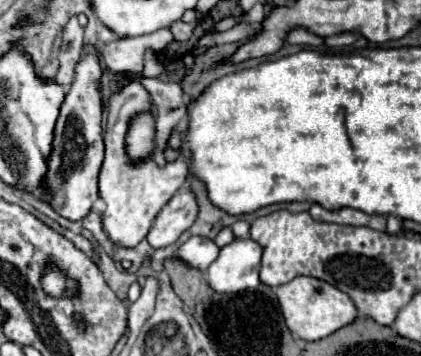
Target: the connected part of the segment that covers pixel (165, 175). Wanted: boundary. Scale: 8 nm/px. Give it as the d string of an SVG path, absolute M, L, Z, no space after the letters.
M136 79L128 85L118 87L108 99L108 123L104 129L106 157L100 169L100 197L106 203L106 211L102 213L102 227L118 247L128 249L136 247L148 235L154 217L168 203L168 199L184 185L188 177L186 155L180 155L176 161L170 161L164 167L158 167L152 159L140 163L132 163L128 159L124 143L128 121L144 111L152 111L152 103L148 91L144 87L136 87Z

